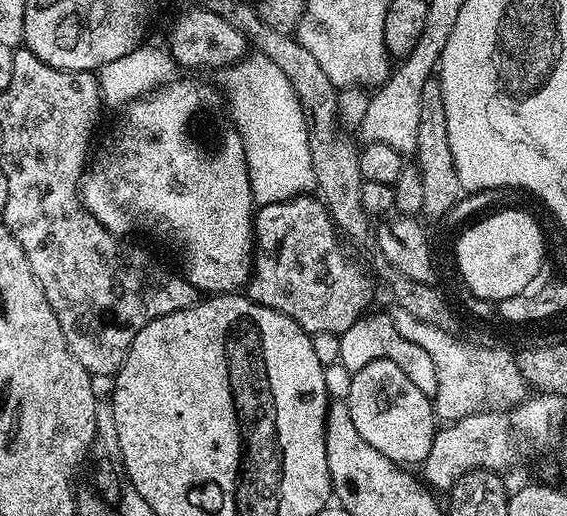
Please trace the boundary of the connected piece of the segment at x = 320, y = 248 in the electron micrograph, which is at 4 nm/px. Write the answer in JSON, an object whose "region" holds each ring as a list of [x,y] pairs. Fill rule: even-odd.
{"region":[[[297,194],[282,203],[260,205],[253,218],[249,299],[287,314],[287,318],[310,334],[340,334],[355,326],[358,318],[366,315],[373,292],[368,278],[345,257],[337,236],[339,232],[329,217],[329,209],[316,195]],[[300,208],[313,208],[313,216],[285,220],[285,212],[297,212]]]}

